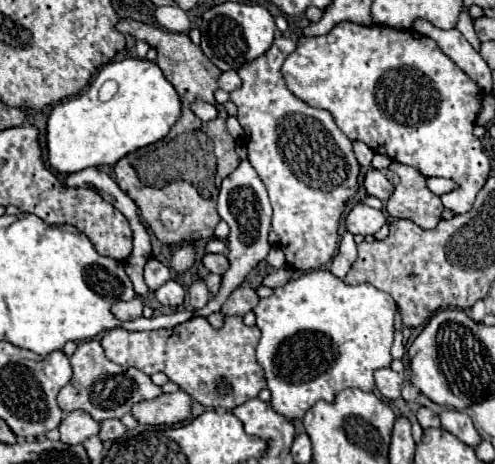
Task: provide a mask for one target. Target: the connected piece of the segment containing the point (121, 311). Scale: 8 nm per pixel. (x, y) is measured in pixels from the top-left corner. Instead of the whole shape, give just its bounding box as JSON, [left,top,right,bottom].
[112,297,142,321]

